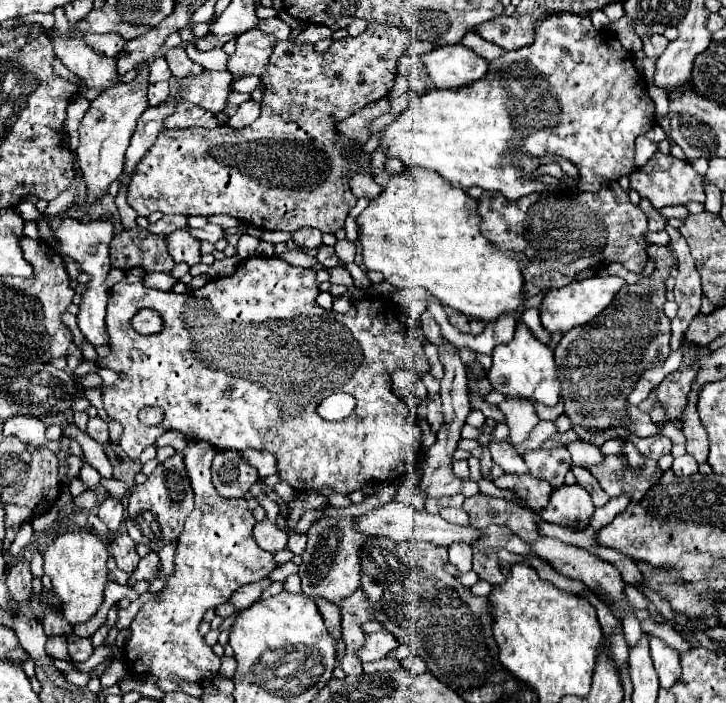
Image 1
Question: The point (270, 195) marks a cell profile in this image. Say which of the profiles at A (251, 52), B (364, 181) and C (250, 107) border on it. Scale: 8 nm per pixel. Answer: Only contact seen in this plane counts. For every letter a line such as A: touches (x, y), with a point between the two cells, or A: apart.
A: touches (268, 59)
B: touches (350, 178)
C: touches (246, 124)

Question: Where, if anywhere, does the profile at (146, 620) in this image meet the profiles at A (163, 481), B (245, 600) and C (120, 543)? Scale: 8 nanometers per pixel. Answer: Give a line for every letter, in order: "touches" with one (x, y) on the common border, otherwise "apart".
A: touches (193, 495)
B: touches (245, 584)
C: apart

